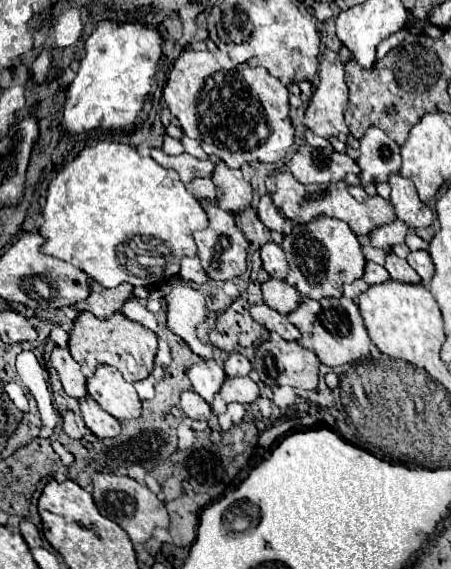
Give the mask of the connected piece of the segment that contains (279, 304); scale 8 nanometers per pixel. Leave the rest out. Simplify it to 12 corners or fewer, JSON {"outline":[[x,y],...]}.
{"outline":[[281,279],[263,285],[263,301],[289,315],[303,295]]}

